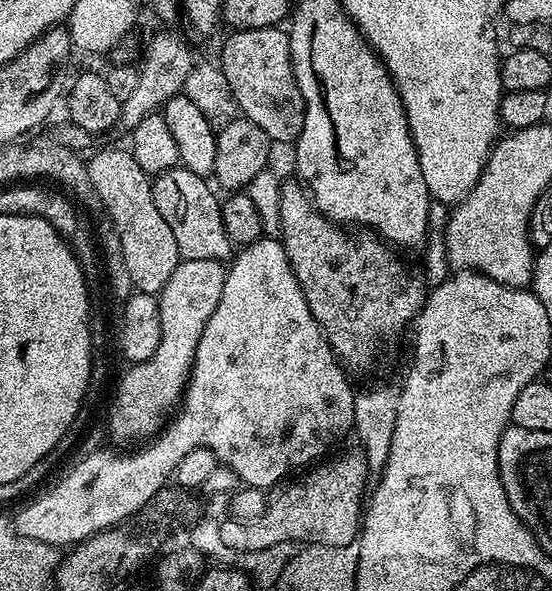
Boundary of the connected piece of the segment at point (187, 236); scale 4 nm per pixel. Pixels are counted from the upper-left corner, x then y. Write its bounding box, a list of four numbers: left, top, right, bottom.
[153,167,228,262]

